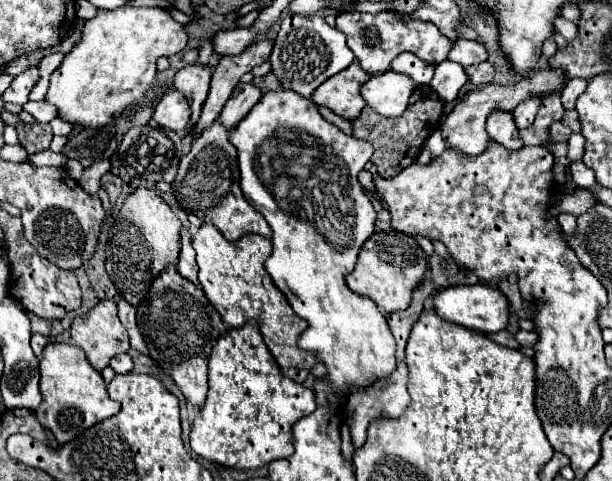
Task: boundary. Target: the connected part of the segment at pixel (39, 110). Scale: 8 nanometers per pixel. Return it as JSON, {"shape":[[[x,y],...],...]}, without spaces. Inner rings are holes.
{"shape":[[[27,102],[27,104],[23,104],[23,110],[27,110],[31,116],[35,116],[35,120],[39,122],[39,124],[49,124],[55,116],[57,116],[57,112],[55,112],[55,108],[51,108],[47,102]]]}

